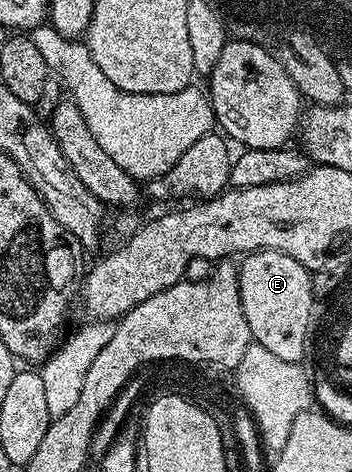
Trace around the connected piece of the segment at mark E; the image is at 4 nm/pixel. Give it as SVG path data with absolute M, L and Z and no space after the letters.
M253 251L245 254L238 263L240 277L240 296L242 297L242 313L246 313L246 325L250 325L250 333L255 342L261 343L270 353L282 357L282 361L300 363L304 350L309 350L306 325L312 313L312 278L308 268L302 266L294 257L286 257L286 253L277 251Z

